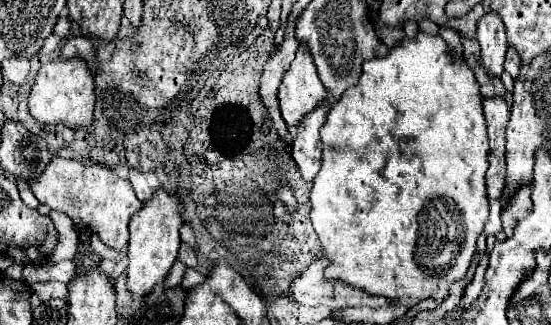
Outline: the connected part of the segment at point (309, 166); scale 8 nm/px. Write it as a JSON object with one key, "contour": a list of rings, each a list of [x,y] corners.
{"contour":[[[321,103],[315,107],[311,113],[307,113],[299,127],[297,135],[291,143],[291,155],[295,163],[299,165],[299,171],[307,183],[311,183],[321,167],[321,139],[319,139],[319,129],[327,121],[329,113],[329,103]]]}

